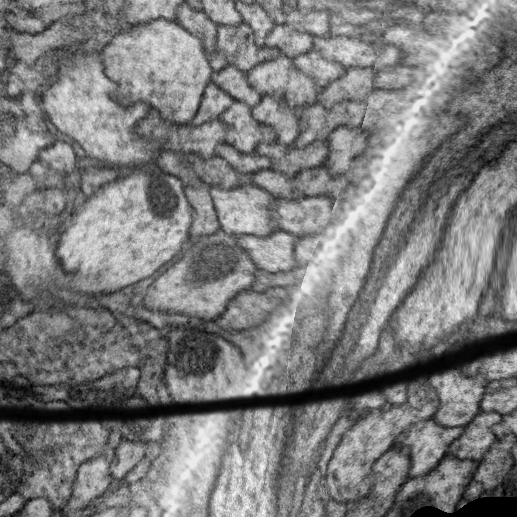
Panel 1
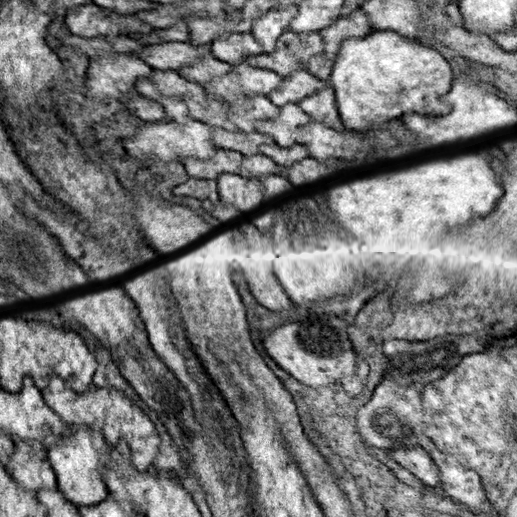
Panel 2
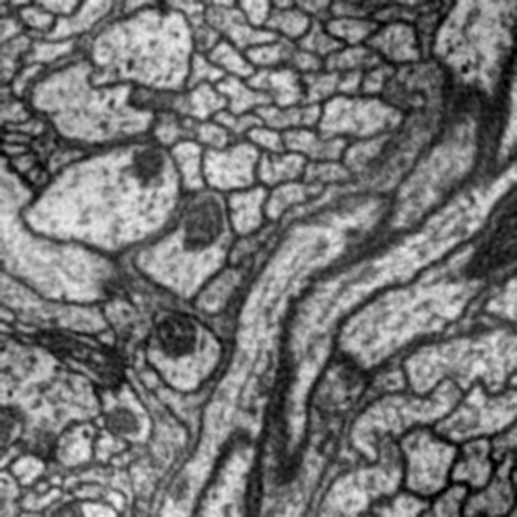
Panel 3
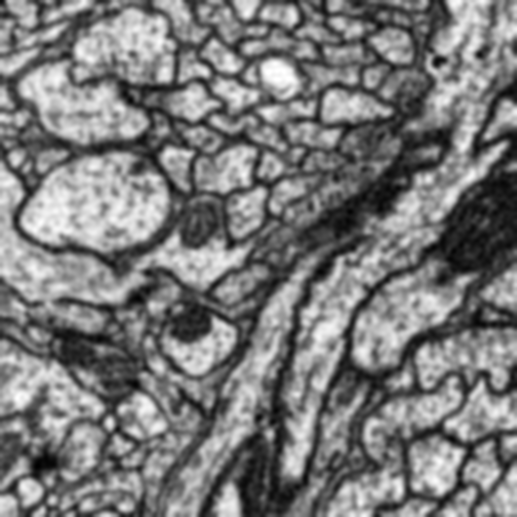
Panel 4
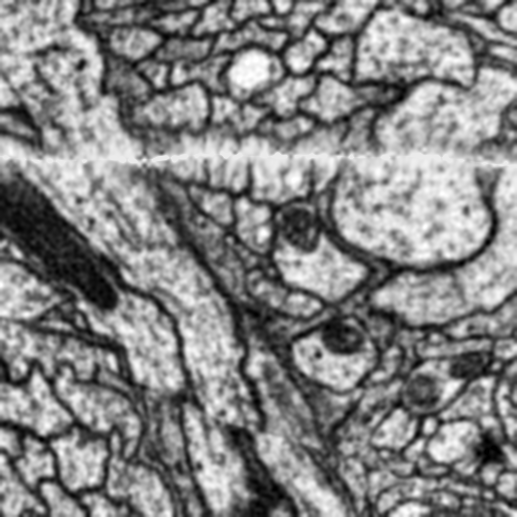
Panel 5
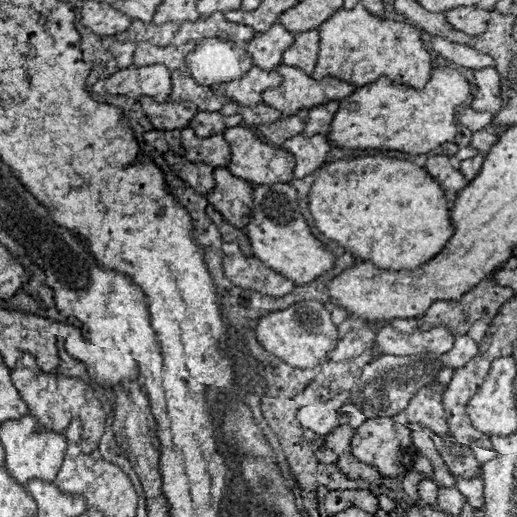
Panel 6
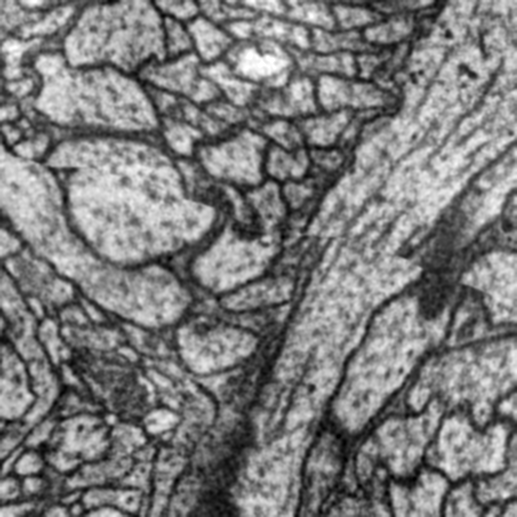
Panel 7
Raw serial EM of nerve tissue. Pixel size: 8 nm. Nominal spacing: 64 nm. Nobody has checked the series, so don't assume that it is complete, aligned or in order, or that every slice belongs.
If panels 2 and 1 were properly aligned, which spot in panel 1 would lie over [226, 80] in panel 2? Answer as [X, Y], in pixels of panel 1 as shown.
[301, 76]

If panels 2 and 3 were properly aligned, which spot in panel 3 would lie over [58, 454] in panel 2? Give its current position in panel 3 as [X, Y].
[448, 447]

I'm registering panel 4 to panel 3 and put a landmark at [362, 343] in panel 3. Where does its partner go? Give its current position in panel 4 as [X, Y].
[378, 334]

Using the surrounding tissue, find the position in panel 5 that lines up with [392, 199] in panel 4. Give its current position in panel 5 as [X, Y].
[119, 210]

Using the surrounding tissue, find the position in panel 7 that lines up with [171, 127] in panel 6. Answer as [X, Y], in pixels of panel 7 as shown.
[316, 148]

